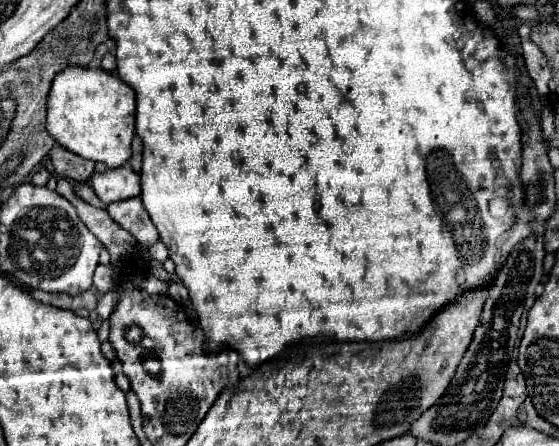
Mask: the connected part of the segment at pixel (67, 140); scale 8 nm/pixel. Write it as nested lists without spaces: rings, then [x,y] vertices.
[[[66,68],[52,82],[46,128],[60,146],[86,160],[102,162],[108,168],[126,164],[132,156],[134,120],[134,90],[114,72],[100,68]]]

